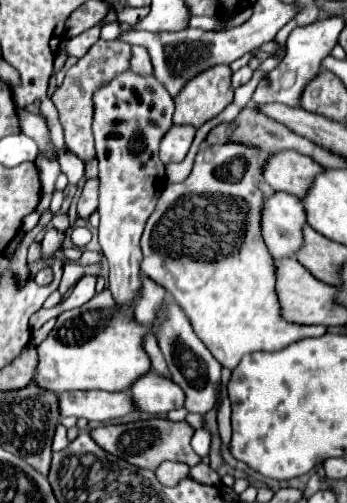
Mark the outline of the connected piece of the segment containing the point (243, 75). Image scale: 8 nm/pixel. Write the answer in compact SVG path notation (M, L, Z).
M244 66L244 68L240 68L238 72L232 74L232 86L238 88L238 86L246 84L250 78L252 78L252 68L250 66Z

